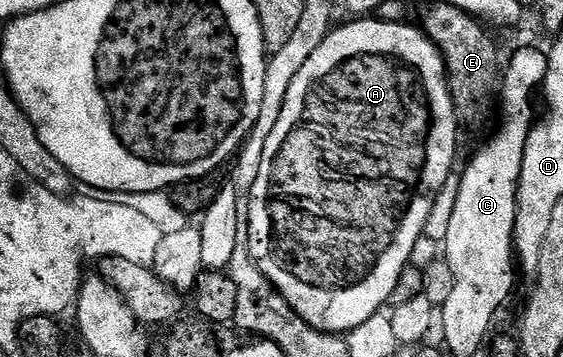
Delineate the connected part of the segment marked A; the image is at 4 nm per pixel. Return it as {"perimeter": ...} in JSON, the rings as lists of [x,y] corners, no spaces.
{"perimeter":[[[373,19],[351,21],[354,21],[351,25],[339,24],[331,28],[324,43],[316,47],[312,59],[308,59],[296,79],[292,79],[292,87],[288,87],[288,99],[284,99],[284,111],[280,111],[280,119],[276,119],[276,127],[272,127],[268,143],[264,143],[260,175],[256,175],[256,183],[248,194],[248,235],[252,259],[274,285],[274,290],[293,307],[296,315],[300,315],[300,319],[304,319],[321,333],[335,335],[348,335],[356,327],[360,327],[360,323],[368,323],[372,315],[383,312],[392,291],[396,291],[396,279],[400,279],[400,271],[404,271],[410,264],[416,239],[423,237],[426,232],[434,200],[440,195],[446,180],[455,172],[454,156],[460,146],[460,126],[446,79],[446,61],[442,58],[442,52],[430,42],[430,38],[421,28],[414,26],[413,29],[413,24],[410,23]]]}

